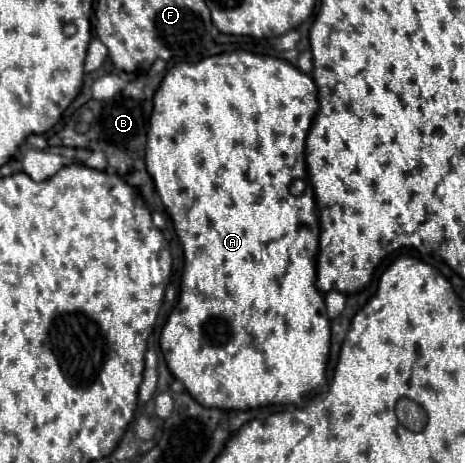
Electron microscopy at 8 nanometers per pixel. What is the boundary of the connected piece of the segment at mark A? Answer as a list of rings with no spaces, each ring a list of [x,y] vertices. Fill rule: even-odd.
[[[238,49],[238,51],[232,51],[232,53],[220,53],[220,55],[212,55],[212,57],[206,57],[198,63],[176,63],[162,79],[158,91],[154,93],[154,111],[152,111],[152,117],[150,117],[150,129],[148,129],[148,143],[146,143],[146,169],[150,173],[150,177],[154,179],[154,185],[156,185],[156,191],[168,211],[168,215],[172,217],[174,221],[174,229],[176,229],[176,235],[182,243],[182,249],[184,249],[184,259],[186,259],[186,265],[184,265],[184,275],[180,279],[180,295],[178,295],[178,303],[172,311],[172,315],[168,317],[164,329],[162,329],[162,335],[160,335],[160,349],[162,353],[166,353],[166,363],[172,371],[172,375],[176,379],[180,379],[188,393],[198,401],[202,403],[204,407],[228,407],[228,409],[250,409],[250,407],[262,407],[262,405],[268,405],[268,403],[282,403],[282,401],[294,401],[310,391],[318,391],[322,385],[324,385],[324,369],[326,369],[326,361],[328,361],[328,351],[330,351],[330,319],[326,315],[326,305],[324,305],[324,297],[320,295],[320,291],[316,289],[316,253],[318,253],[318,235],[320,235],[320,229],[318,229],[318,223],[316,223],[316,213],[314,213],[314,193],[312,193],[312,185],[310,185],[310,179],[308,179],[308,171],[306,171],[306,161],[304,161],[304,141],[306,141],[306,133],[308,133],[308,127],[316,115],[316,107],[318,107],[318,101],[314,99],[316,95],[316,85],[312,81],[310,75],[302,73],[300,69],[296,69],[294,65],[288,65],[288,61],[284,59],[278,59],[278,57],[266,57],[266,55],[254,55],[250,51],[244,51],[244,49]]]

